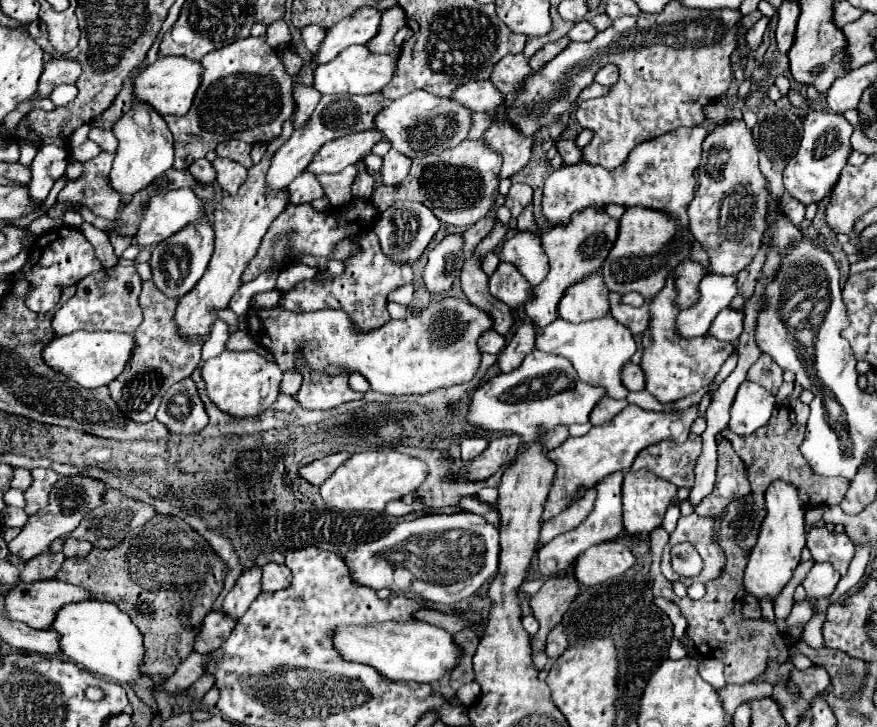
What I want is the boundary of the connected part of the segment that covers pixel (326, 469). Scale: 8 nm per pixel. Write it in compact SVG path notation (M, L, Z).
M337 452L337 454L331 454L331 456L325 456L321 460L315 460L303 468L299 468L299 476L305 478L309 484L313 486L319 486L323 484L323 480L327 480L329 472L335 470L339 464L343 464L343 460L347 460L351 454L347 452Z

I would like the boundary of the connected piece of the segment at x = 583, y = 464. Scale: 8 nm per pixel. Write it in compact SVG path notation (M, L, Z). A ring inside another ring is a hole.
M627 406L615 420L591 428L589 434L581 438L567 438L559 448L547 452L547 458L555 462L557 472L555 480L545 504L545 514L543 520L555 518L559 512L563 512L577 496L581 490L591 490L595 488L605 476L617 472L617 470L629 470L633 464L637 452L643 448L663 440L663 438L673 438L675 442L685 442L689 436L689 426L697 418L697 408L689 410L663 410L663 412L647 412L641 410L639 406Z

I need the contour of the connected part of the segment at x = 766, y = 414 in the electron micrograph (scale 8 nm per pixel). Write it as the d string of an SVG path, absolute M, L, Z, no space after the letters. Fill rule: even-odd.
M743 382L731 406L729 428L737 434L751 434L765 426L775 410L775 396L755 382Z

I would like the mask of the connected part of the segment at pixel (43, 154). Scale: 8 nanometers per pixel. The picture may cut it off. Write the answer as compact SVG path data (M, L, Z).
M53 144L37 152L31 164L31 182L27 186L29 198L35 206L45 202L55 180L65 174L67 164L69 164L69 154Z

